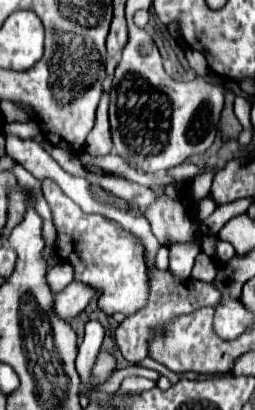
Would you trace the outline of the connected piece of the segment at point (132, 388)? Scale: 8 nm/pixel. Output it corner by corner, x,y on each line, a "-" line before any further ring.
126,377
126,379
122,381
120,391
124,391
124,393
142,393
142,391
146,391
146,389
152,389
154,385
156,385
154,381
144,379
144,377

